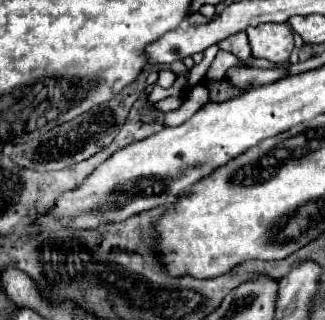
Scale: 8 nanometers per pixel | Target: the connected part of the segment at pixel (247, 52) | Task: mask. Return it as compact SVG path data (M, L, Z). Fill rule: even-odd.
M237 32L235 36L229 36L225 40L221 40L217 44L221 50L229 50L233 52L235 56L239 56L241 60L247 60L251 56L251 48L249 48L249 42L247 42L247 34L245 32Z

